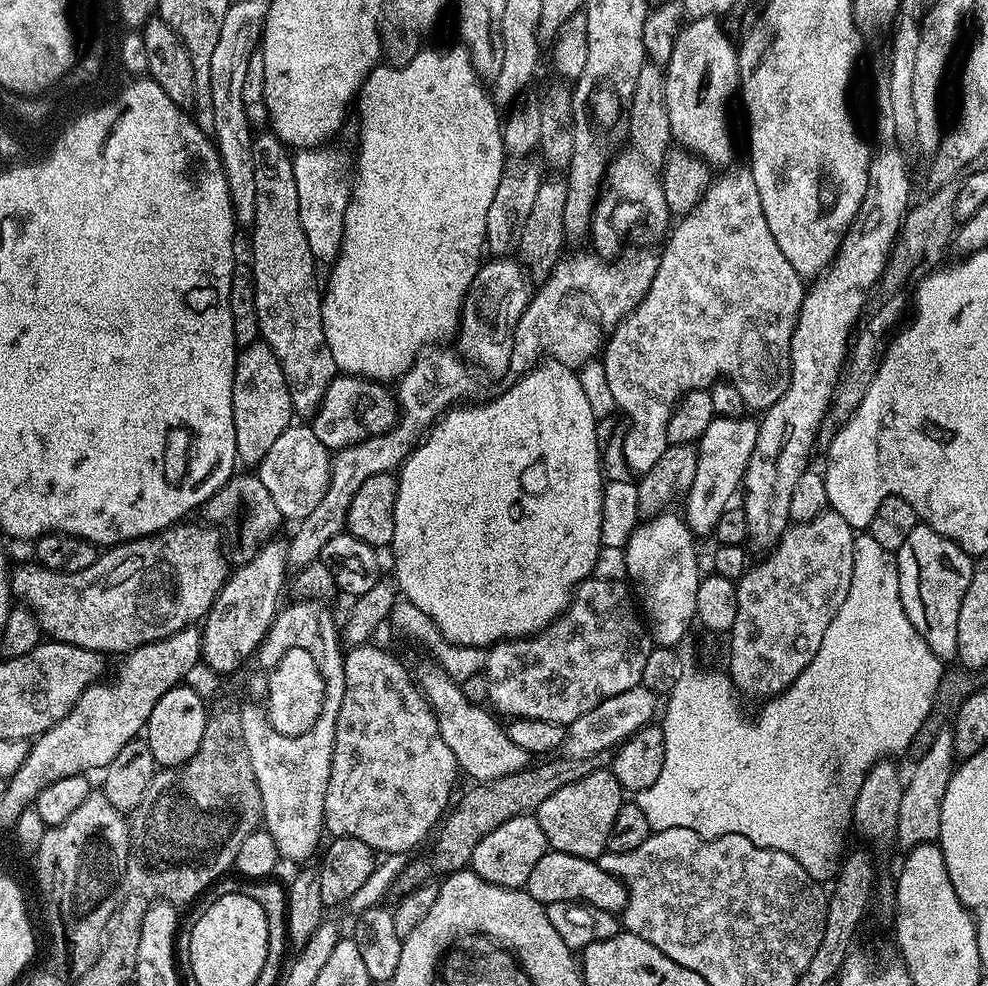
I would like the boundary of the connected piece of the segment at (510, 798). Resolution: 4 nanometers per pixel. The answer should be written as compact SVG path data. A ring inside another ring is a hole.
M593 754L583 758L563 758L564 760L552 760L556 758L548 758L545 764L533 763L531 766L523 768L521 772L515 772L509 776L503 776L497 780L486 780L483 782L473 783L472 789L461 798L457 799L451 805L450 811L443 817L442 823L439 825L438 831L435 833L436 845L432 848L432 860L416 860L408 862L402 870L395 882L395 887L401 893L409 892L417 888L418 885L431 881L435 872L439 874L451 874L469 867L472 851L474 846L478 846L478 842L486 834L490 834L490 830L494 830L494 826L502 826L502 822L506 822L506 818L511 816L522 816L525 814L535 813L539 804L546 802L546 798L550 798L550 794L554 794L554 790L562 790L562 786L566 786L570 782L574 782L578 778L582 778L586 774L597 771L601 767L599 755Z

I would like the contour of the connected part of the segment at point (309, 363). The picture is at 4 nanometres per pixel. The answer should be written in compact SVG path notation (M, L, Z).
M265 130L251 137L248 145L248 161L254 172L254 222L252 232L252 277L254 278L254 306L258 306L259 339L274 350L290 390L292 411L297 417L311 418L326 394L326 386L338 375L334 354L326 342L326 330L322 326L321 289L316 289L317 257L313 256L306 234L300 225L298 214L298 186L294 182L292 156L289 149L276 137L275 132Z

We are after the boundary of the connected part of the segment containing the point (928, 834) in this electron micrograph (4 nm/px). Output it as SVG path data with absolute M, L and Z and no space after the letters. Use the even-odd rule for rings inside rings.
M948 730L940 732L932 745L923 749L921 756L924 757L917 762L912 777L910 775L907 777L902 800L898 806L895 839L900 840L901 849L904 850L915 848L918 844L931 844L939 837L942 798L946 794L946 786L954 771L952 759L957 759L958 756L953 733Z

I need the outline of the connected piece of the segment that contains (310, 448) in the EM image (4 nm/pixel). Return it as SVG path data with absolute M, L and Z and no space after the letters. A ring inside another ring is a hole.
M304 422L293 423L282 434L270 450L266 450L266 458L262 458L258 465L258 475L274 504L278 506L281 517L299 522L318 506L328 485L329 474L332 472L332 456L330 449L316 432ZM300 423L300 424L299 424Z

